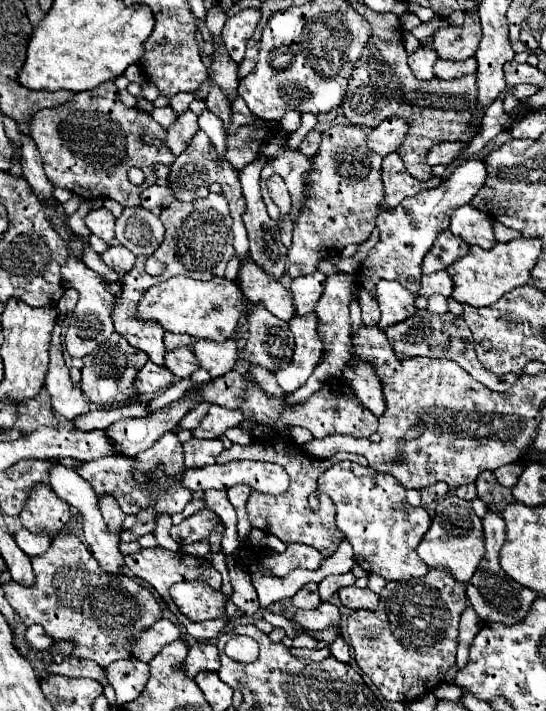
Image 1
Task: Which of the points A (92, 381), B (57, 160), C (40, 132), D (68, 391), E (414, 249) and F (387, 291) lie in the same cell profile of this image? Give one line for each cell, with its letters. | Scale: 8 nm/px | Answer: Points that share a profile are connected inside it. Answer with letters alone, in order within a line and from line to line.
A
B C
D
E
F

